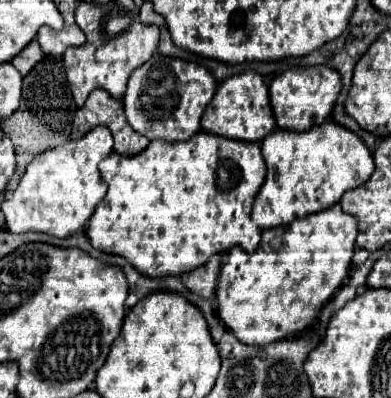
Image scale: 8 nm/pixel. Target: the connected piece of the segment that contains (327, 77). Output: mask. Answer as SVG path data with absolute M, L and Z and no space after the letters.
M312 66L312 68L294 68L280 76L276 76L270 84L270 106L274 112L276 126L282 130L308 130L318 126L330 118L332 106L342 90L340 74L328 66Z

